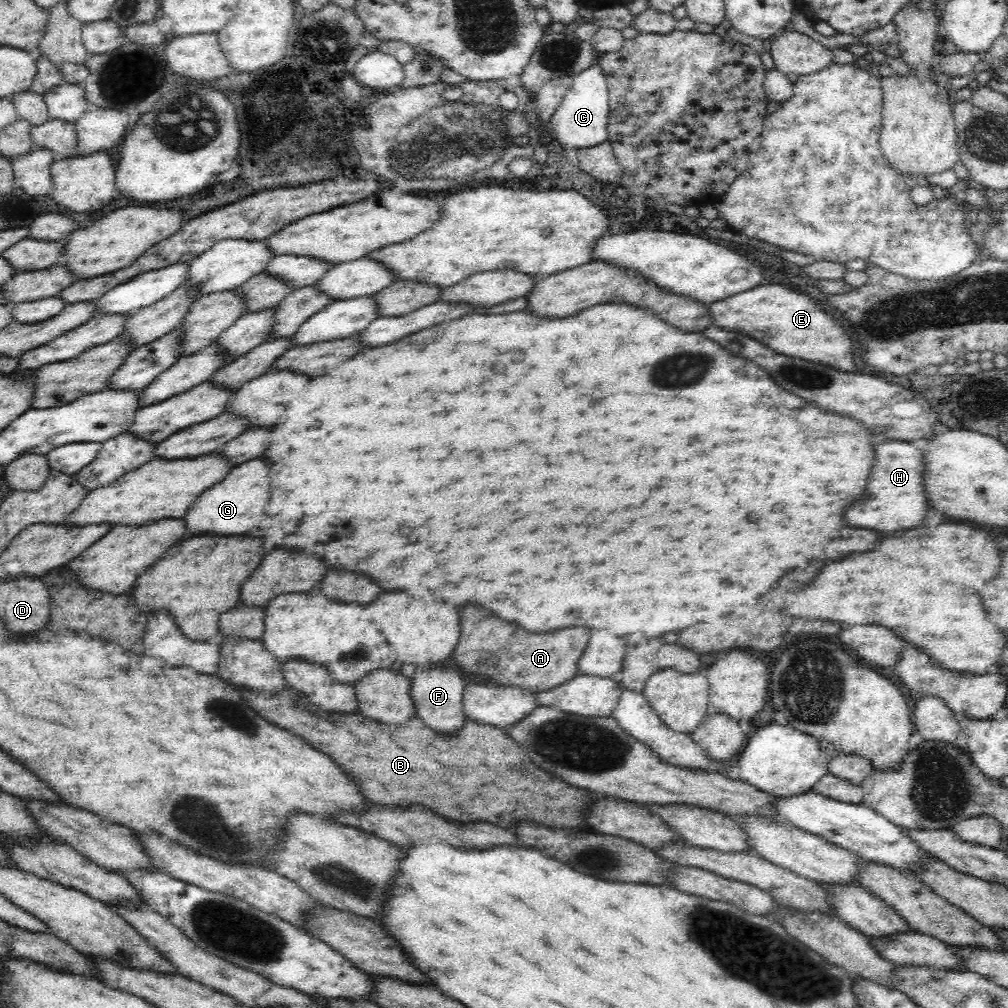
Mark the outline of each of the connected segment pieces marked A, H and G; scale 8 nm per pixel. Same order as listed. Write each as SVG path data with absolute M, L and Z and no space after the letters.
M482 606L464 608L460 618L462 636L458 646L453 650L452 660L466 674L479 676L484 680L494 680L504 687L520 686L533 695L565 684L579 676L578 661L590 638L588 628L566 628L548 634L530 634L520 626L502 622Z
M892 440L877 446L878 468L874 468L872 478L868 480L868 490L864 500L846 510L844 518L856 528L870 528L880 532L912 530L926 520L928 500L922 484L925 458L923 450L909 442Z
M250 460L234 468L228 476L212 486L212 490L205 490L184 516L186 524L186 538L198 536L204 532L214 534L244 534L260 524L264 516L264 506L270 498L270 464L266 460Z

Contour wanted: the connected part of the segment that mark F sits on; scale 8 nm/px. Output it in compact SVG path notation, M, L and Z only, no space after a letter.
M426 666L414 672L410 680L410 696L414 710L426 722L426 726L430 726L436 732L460 730L460 726L467 719L462 706L463 690L466 685L460 673L454 669Z

